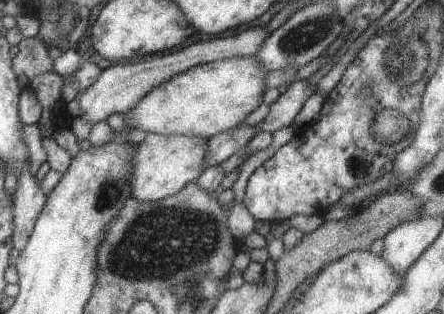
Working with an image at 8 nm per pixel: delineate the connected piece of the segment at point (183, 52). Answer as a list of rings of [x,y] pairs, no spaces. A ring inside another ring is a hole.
[[[258,25],[254,29],[246,29],[240,31],[236,35],[228,35],[231,37],[220,37],[218,39],[210,39],[208,41],[194,43],[188,45],[178,51],[172,53],[164,53],[164,55],[156,55],[142,61],[140,63],[126,63],[126,65],[115,65],[107,67],[100,72],[96,83],[93,83],[88,89],[83,89],[77,94],[77,99],[82,111],[80,117],[84,121],[88,121],[90,125],[105,121],[106,117],[111,113],[123,114],[130,111],[137,101],[140,101],[150,89],[160,85],[162,81],[166,81],[178,73],[184,73],[190,67],[205,64],[211,61],[254,55],[258,53],[258,49],[262,47],[264,39],[271,33],[267,32],[266,25]]]

